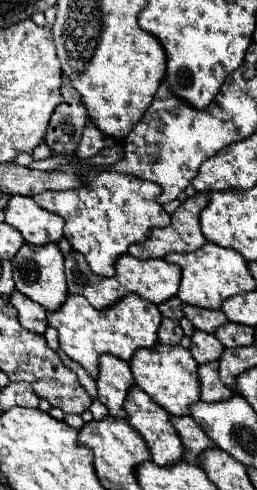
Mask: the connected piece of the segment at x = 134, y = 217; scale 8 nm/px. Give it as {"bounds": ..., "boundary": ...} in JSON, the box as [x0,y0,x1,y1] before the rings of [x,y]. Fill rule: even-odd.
{"bounds":[33,171,171,277],"boundary":[[[85,171],[81,181],[83,185],[77,189],[43,191],[33,199],[45,211],[65,219],[65,237],[75,251],[85,255],[91,271],[111,277],[117,257],[125,255],[131,243],[147,239],[149,229],[167,227],[171,223],[171,215],[157,203],[157,197],[161,195],[161,187],[157,183],[115,171]]]}

